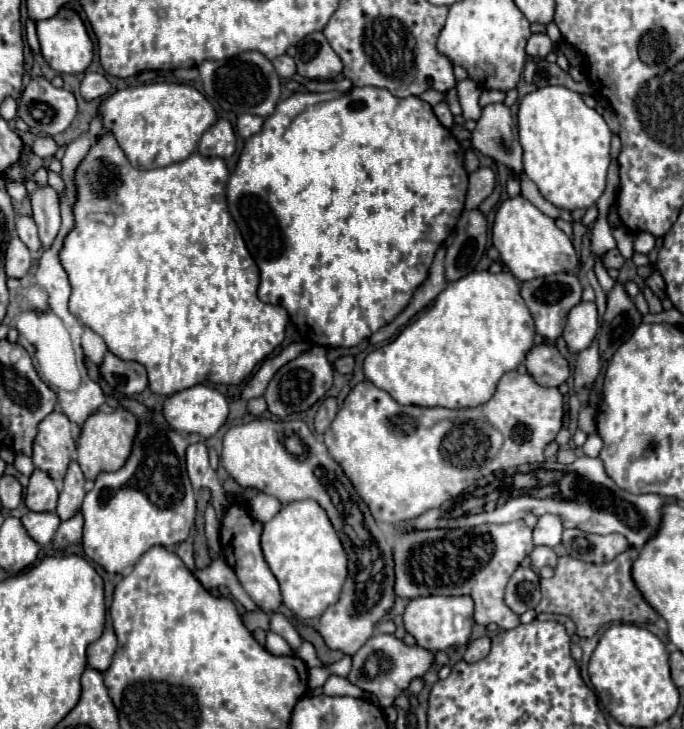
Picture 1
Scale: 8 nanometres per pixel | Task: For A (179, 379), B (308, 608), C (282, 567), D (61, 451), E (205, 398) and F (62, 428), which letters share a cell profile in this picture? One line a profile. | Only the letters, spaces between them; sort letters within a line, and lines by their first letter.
A
B C
D F
E

